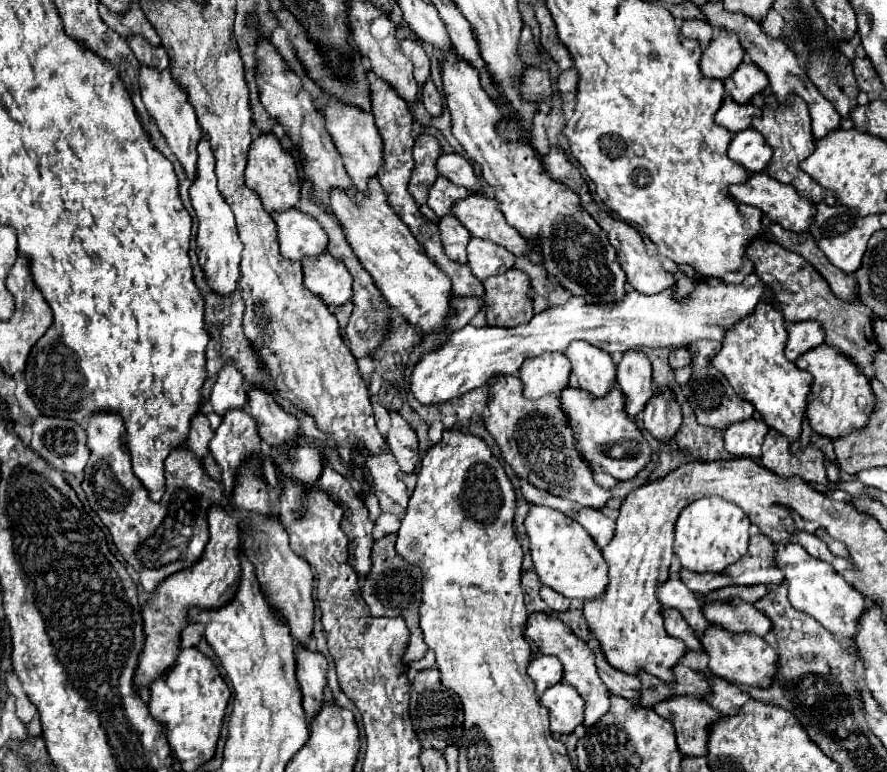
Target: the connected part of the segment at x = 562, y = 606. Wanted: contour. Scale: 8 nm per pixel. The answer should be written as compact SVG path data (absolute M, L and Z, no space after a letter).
M547 585L541 587L541 597L543 597L543 601L545 601L553 611L557 611L557 613L567 611L567 609L569 609L569 603L571 603L567 597L559 595L557 591L551 591L551 587L547 587Z

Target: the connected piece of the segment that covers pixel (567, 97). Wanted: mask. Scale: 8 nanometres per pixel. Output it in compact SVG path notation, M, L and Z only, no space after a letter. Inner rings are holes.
M569 69L569 71L563 71L563 73L559 75L557 87L559 87L559 91L561 91L561 99L563 99L563 103L569 103L569 101L575 99L577 81L579 81L577 69Z

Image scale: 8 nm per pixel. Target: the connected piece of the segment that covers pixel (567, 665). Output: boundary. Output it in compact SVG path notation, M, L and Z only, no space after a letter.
M533 613L527 621L525 635L539 647L539 651L543 655L555 655L563 663L563 669L565 669L563 681L567 685L575 687L577 693L585 701L585 727L591 727L593 723L597 723L609 709L609 691L597 673L595 651L589 649L589 645L583 639L575 637L575 633L563 621L559 621L555 615L547 615L547 613Z

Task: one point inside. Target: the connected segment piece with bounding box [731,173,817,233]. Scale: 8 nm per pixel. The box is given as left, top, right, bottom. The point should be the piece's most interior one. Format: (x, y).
(781, 203)

